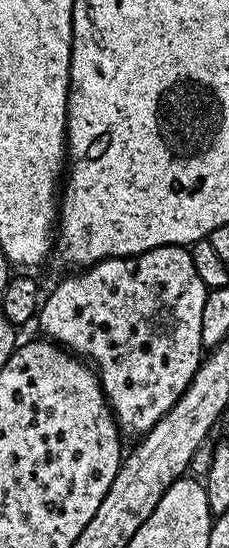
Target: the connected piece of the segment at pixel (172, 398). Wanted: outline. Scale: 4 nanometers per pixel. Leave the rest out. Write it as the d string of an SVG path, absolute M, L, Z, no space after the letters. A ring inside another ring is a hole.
M180 244L163 246L155 250L147 250L138 256L120 256L110 260L100 260L98 264L90 264L84 270L77 270L66 280L61 280L53 289L48 289L47 295L42 299L40 309L35 317L36 327L41 327L40 335L44 339L61 345L62 348L70 351L75 356L84 358L101 379L101 388L105 391L105 399L109 401L109 407L113 409L113 415L117 417L117 426L122 433L133 435L133 438L140 438L175 406L175 402L187 390L189 383L193 381L193 376L197 372L203 359L203 345L201 342L201 331L203 330L203 302L207 295L207 289L203 278L199 278L199 273L195 270L195 262L191 262L191 251L188 247Z

